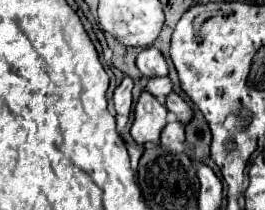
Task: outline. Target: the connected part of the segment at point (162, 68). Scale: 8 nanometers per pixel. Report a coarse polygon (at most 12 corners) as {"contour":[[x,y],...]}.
{"contour":[[145,47],[137,55],[137,67],[145,77],[169,73],[157,47]]}

